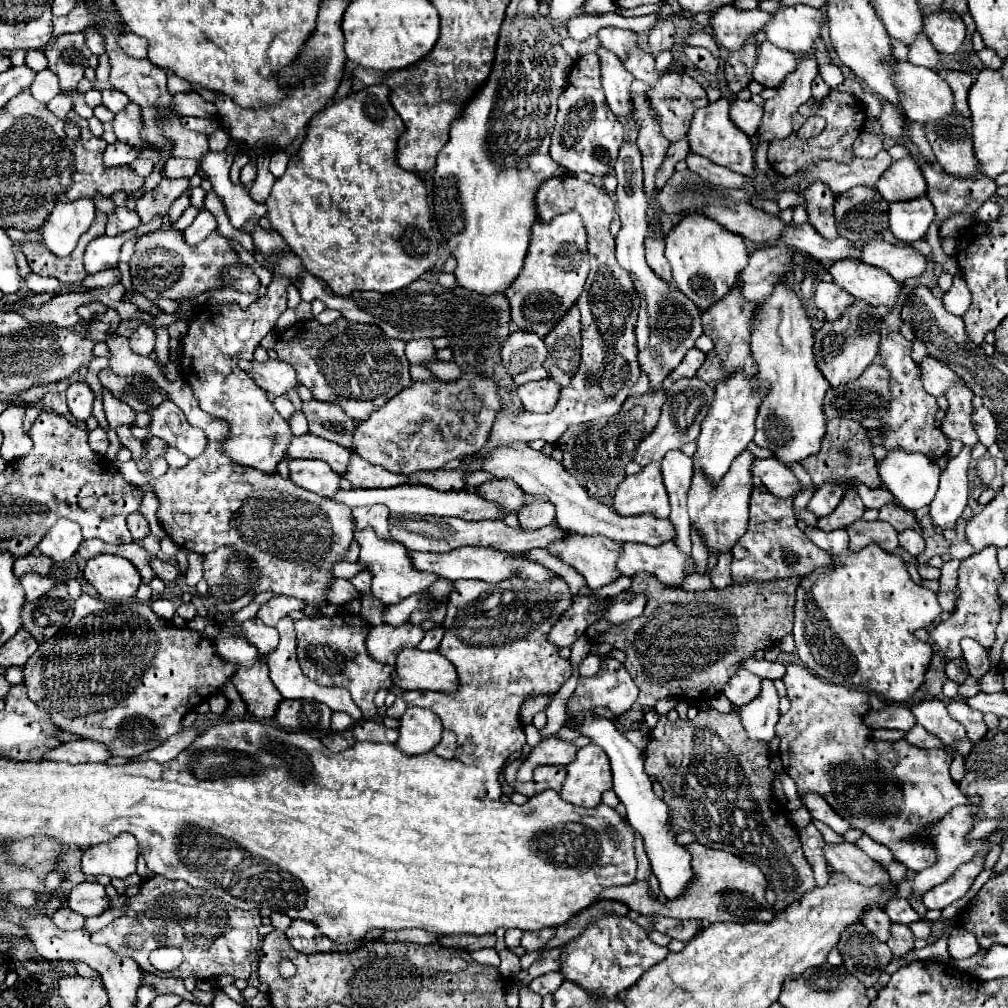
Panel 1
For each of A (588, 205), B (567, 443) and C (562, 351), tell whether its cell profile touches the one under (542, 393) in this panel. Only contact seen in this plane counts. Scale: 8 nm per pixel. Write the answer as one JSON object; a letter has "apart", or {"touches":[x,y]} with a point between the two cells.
{"A":{"touches":[546,412]},"B":"apart","C":{"touches":[555,382]}}

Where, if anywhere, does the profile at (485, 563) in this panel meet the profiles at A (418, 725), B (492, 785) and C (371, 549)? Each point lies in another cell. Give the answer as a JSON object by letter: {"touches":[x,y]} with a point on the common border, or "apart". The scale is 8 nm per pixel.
{"A":"apart","B":{"touches":[504,580]},"C":{"touches":[419,570]}}

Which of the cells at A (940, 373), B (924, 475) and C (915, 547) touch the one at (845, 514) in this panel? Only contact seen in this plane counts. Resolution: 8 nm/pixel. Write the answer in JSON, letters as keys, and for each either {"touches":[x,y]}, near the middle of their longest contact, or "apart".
{"A":"apart","B":"apart","C":"apart"}

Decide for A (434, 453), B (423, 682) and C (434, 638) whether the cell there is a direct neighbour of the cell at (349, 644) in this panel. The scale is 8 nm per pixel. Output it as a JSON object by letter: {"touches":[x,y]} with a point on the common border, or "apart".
{"A":"apart","B":{"touches":[392,677]},"C":"apart"}

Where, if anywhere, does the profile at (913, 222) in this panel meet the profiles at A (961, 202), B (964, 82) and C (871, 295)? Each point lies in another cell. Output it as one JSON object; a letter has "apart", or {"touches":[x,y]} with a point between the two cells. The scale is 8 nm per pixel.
{"A":{"touches":[933,206]},"B":"apart","C":"apart"}

